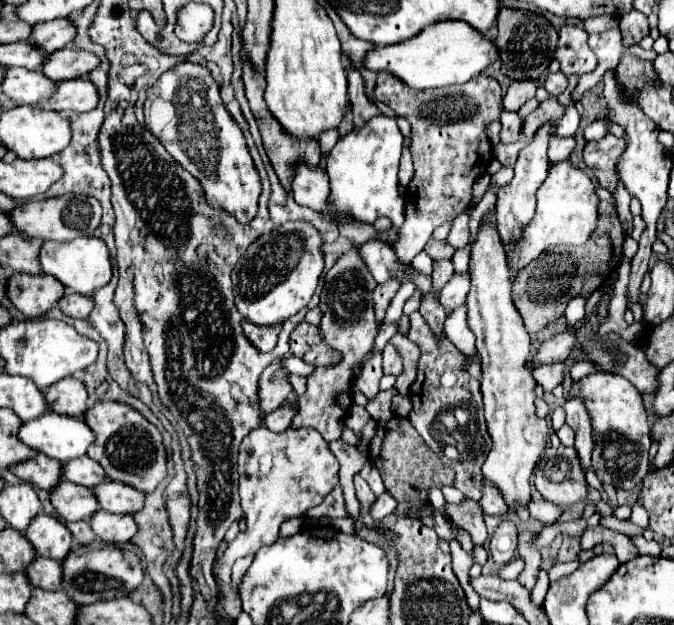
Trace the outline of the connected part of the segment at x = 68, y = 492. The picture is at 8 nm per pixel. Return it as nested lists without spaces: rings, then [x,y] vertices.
[[[64,481],[50,491],[50,503],[66,521],[86,521],[92,517],[92,511],[98,509],[92,489],[76,487],[74,483]]]

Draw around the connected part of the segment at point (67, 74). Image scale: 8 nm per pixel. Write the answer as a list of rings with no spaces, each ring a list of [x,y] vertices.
[[[68,45],[46,57],[42,65],[42,73],[52,81],[68,81],[68,79],[86,77],[88,71],[98,67],[98,63],[100,63],[98,57],[92,55],[90,51],[72,49]]]

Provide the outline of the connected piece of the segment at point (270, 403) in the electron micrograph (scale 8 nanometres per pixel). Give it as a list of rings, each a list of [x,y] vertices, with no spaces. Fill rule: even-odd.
[[[276,359],[270,367],[266,367],[262,371],[262,377],[258,381],[258,395],[260,395],[260,409],[262,415],[266,417],[268,413],[272,413],[272,409],[280,407],[282,401],[286,401],[286,397],[296,397],[290,385],[276,385],[276,377],[280,373],[280,369],[276,367],[276,363],[280,363],[280,359]]]

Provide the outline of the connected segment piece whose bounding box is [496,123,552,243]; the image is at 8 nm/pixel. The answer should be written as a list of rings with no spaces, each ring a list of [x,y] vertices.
[[[544,123],[534,139],[520,151],[518,161],[516,161],[516,175],[514,179],[500,187],[498,191],[498,201],[496,201],[496,225],[500,231],[500,237],[504,243],[508,243],[508,239],[512,239],[512,235],[520,235],[520,227],[524,227],[524,223],[528,223],[532,219],[532,213],[536,209],[536,191],[538,187],[544,183],[544,179],[548,177],[548,145],[550,145],[550,137],[552,137],[552,123]]]

